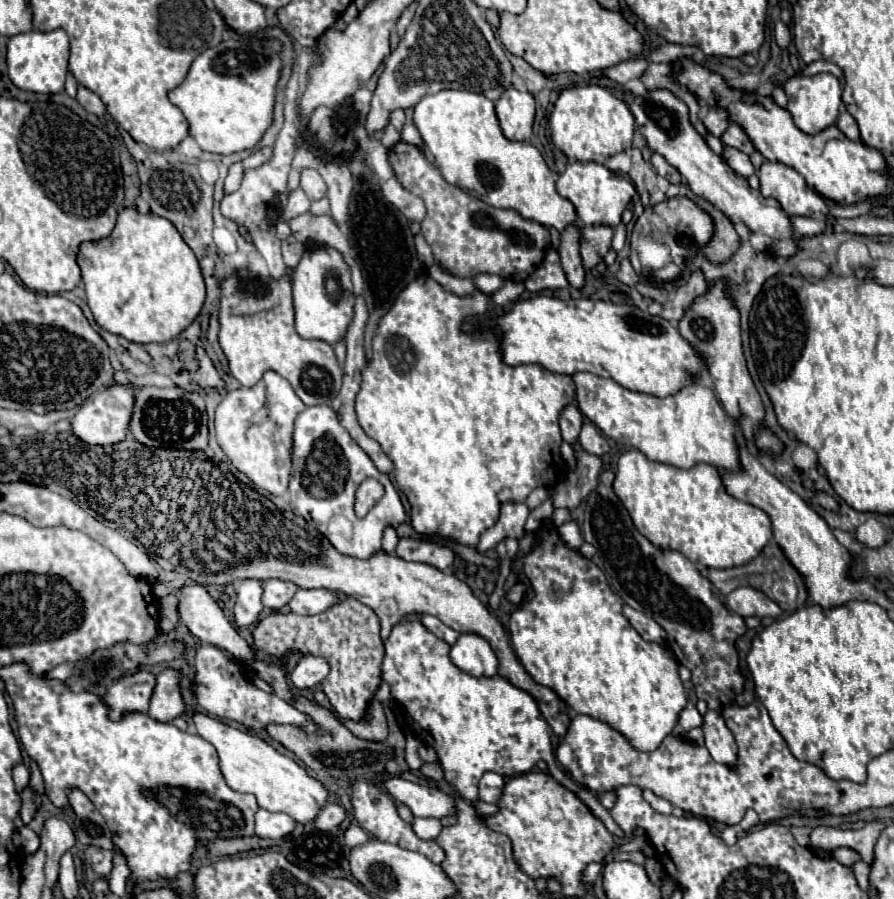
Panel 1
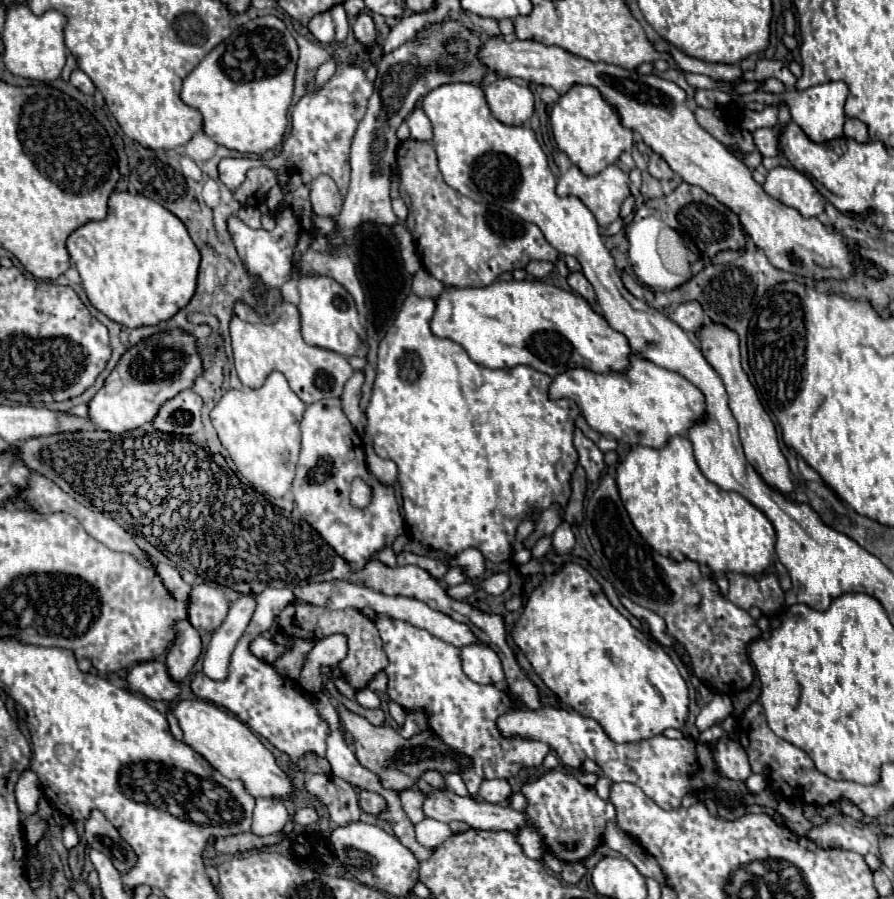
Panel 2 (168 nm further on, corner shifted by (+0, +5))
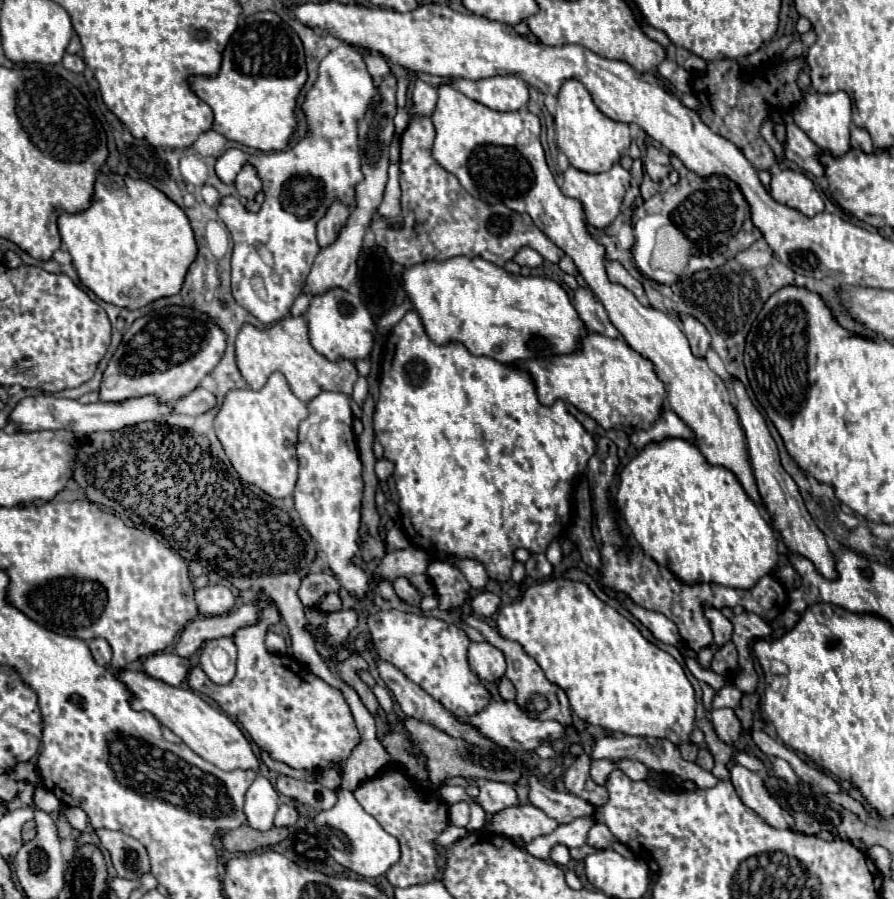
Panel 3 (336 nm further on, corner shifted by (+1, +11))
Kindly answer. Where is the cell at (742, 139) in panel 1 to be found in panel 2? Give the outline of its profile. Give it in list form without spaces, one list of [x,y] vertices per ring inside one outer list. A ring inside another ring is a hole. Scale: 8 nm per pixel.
[[[778,127],[772,129],[756,129],[752,131],[752,139],[756,149],[766,155],[766,157],[774,157],[778,155]]]

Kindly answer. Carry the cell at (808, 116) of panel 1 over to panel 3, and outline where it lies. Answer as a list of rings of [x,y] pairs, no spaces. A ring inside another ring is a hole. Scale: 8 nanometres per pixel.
[[[807,93],[793,109],[793,121],[799,129],[805,131],[805,135],[821,145],[823,151],[831,153],[833,157],[839,157],[849,151],[849,127],[851,127],[851,99],[847,93],[833,93],[833,95],[821,95],[821,93]]]

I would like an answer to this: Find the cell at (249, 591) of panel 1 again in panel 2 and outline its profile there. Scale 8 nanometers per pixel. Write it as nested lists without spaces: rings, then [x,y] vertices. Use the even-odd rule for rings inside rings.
[[[240,595],[230,605],[226,621],[212,635],[210,647],[204,655],[204,673],[210,679],[224,679],[226,677],[230,655],[232,655],[240,635],[248,627],[252,613],[254,613],[254,607],[256,607],[256,599],[252,595]]]

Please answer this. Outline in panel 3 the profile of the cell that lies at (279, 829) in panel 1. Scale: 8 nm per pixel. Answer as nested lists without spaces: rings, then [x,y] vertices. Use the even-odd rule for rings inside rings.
[[[257,777],[253,781],[253,785],[247,789],[245,795],[245,817],[247,823],[253,829],[271,829],[273,827],[273,817],[277,811],[277,791],[275,787],[265,779],[265,777]]]

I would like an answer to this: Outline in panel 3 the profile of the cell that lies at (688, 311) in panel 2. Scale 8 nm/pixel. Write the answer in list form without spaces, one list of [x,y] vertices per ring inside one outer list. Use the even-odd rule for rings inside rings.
[[[685,317],[683,331],[685,331],[687,339],[689,339],[693,355],[695,357],[705,357],[705,353],[707,353],[707,349],[711,345],[711,337],[709,337],[707,329],[699,321],[693,321],[693,317]]]

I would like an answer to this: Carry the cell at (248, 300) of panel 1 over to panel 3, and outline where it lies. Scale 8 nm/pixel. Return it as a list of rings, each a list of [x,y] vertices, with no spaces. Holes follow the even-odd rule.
[[[285,317],[273,323],[267,329],[255,329],[251,325],[243,325],[241,333],[235,341],[237,349],[237,367],[245,377],[247,385],[259,391],[273,371],[285,375],[291,391],[303,401],[309,403],[321,391],[341,391],[351,395],[353,383],[357,381],[357,369],[351,361],[329,361],[317,353],[309,341],[309,327],[305,317]]]

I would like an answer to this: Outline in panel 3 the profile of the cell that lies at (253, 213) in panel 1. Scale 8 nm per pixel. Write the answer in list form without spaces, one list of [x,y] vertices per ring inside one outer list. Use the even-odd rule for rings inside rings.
[[[245,165],[243,171],[237,175],[235,189],[239,195],[243,195],[247,199],[253,199],[261,191],[261,179],[257,177],[257,173],[251,165]]]

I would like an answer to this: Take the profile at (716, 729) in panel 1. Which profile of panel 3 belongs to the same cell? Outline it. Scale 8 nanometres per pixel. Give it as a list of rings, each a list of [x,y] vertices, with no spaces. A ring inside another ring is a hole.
[[[735,765],[731,769],[731,783],[741,803],[757,813],[757,817],[761,817],[767,825],[775,829],[791,829],[793,817],[789,817],[789,813],[785,813],[785,809],[781,809],[769,793],[765,793],[765,785],[761,785],[761,777],[757,773]]]

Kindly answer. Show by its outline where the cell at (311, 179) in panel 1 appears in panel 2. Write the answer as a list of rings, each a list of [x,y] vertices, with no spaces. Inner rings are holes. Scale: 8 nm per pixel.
[[[320,175],[312,179],[310,183],[310,203],[316,215],[336,217],[338,211],[342,211],[342,197],[338,193],[338,187],[334,179],[328,175]]]

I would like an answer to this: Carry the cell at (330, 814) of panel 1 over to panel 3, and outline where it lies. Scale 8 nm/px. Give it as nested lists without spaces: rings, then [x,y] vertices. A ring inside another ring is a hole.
[[[281,805],[279,809],[277,809],[277,813],[275,813],[275,821],[273,821],[273,825],[275,827],[291,827],[291,825],[295,825],[297,823],[297,811],[295,811],[295,807],[291,807],[291,805]]]

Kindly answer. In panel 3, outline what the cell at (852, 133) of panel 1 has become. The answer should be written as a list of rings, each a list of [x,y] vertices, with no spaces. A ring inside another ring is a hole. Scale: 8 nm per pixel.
[[[851,127],[851,147],[853,149],[859,149],[863,153],[873,153],[873,143],[871,143],[871,137],[865,129],[861,127]]]

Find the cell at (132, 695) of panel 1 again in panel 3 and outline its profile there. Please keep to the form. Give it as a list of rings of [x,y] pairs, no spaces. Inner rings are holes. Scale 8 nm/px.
[[[155,653],[153,657],[147,657],[143,663],[145,673],[173,687],[179,687],[187,679],[189,669],[191,669],[189,659],[179,657],[175,653]]]

